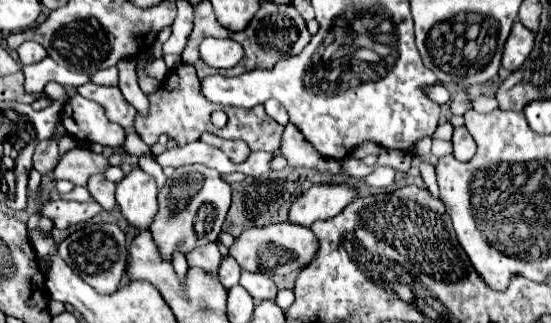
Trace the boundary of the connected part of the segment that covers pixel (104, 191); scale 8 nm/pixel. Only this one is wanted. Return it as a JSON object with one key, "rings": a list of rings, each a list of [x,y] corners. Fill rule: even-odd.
{"rings":[[[103,174],[91,176],[91,180],[87,184],[87,190],[103,206],[103,210],[113,210],[117,206],[117,200],[115,200],[115,184],[109,182],[109,180],[105,180]]]}

